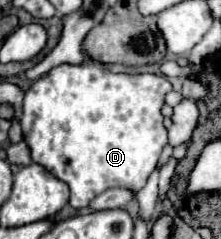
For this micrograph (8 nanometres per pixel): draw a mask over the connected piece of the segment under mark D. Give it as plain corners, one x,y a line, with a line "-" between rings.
85,54
83,64
59,64
43,78
37,78
25,92
21,116
23,140
31,150
33,162
45,166
69,186
69,204
77,210
87,208
95,196
109,188
129,188
137,194
155,170
161,150
167,144
161,108
169,90
171,84
163,74
115,74

